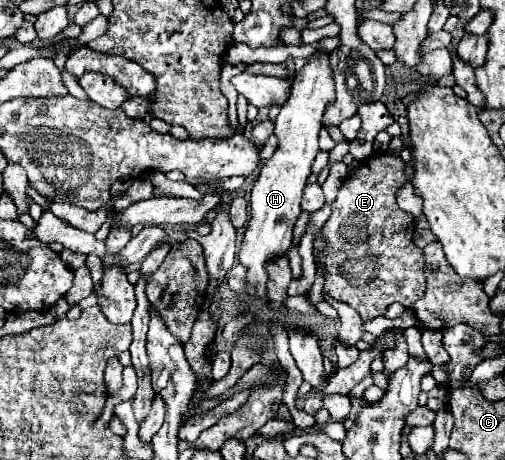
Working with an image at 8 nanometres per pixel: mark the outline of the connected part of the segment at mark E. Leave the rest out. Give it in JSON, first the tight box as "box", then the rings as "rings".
{"box":[320,154,426,322],"rings":[[[376,154],[364,160],[350,178],[344,180],[336,202],[332,204],[332,216],[322,226],[322,234],[328,242],[322,252],[320,264],[326,270],[324,290],[338,302],[352,306],[364,322],[384,316],[388,306],[400,302],[406,308],[424,296],[426,276],[424,276],[424,256],[422,250],[412,242],[414,218],[402,212],[396,204],[396,190],[406,182],[404,178],[404,162],[400,156],[392,154]]]}

